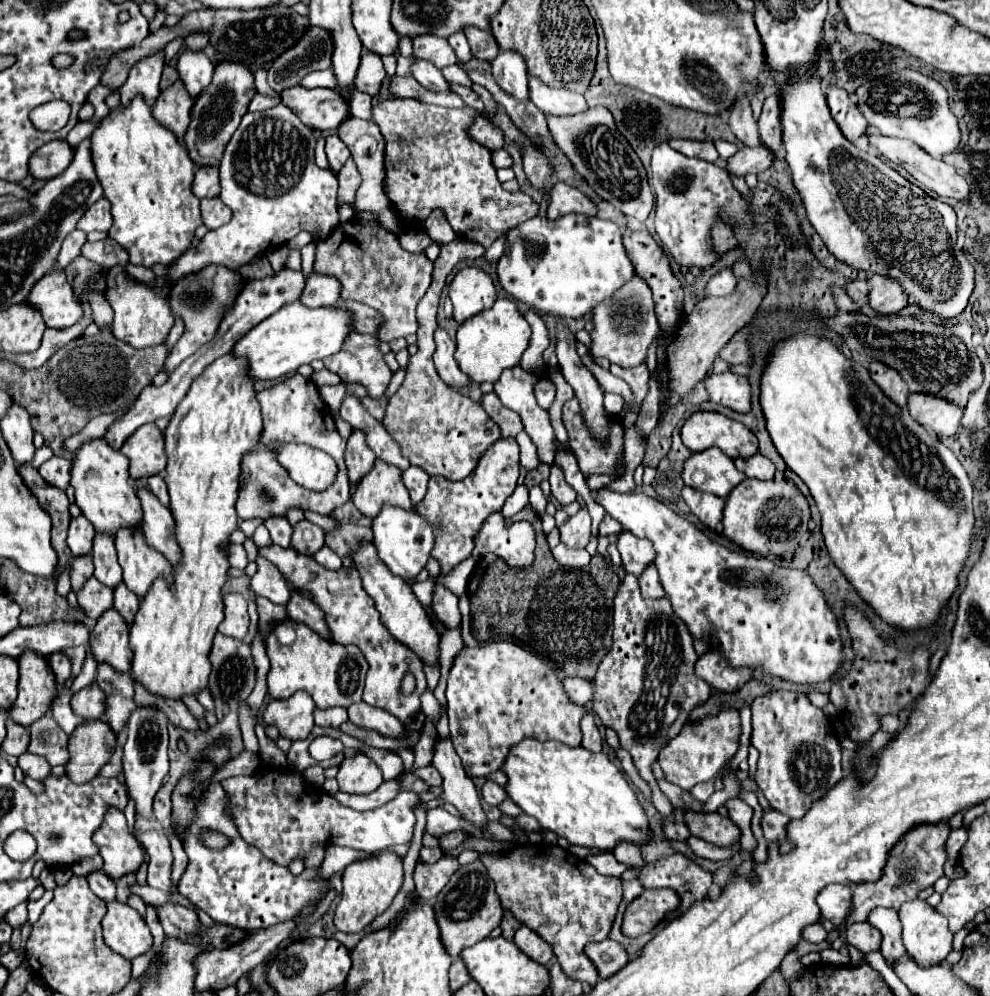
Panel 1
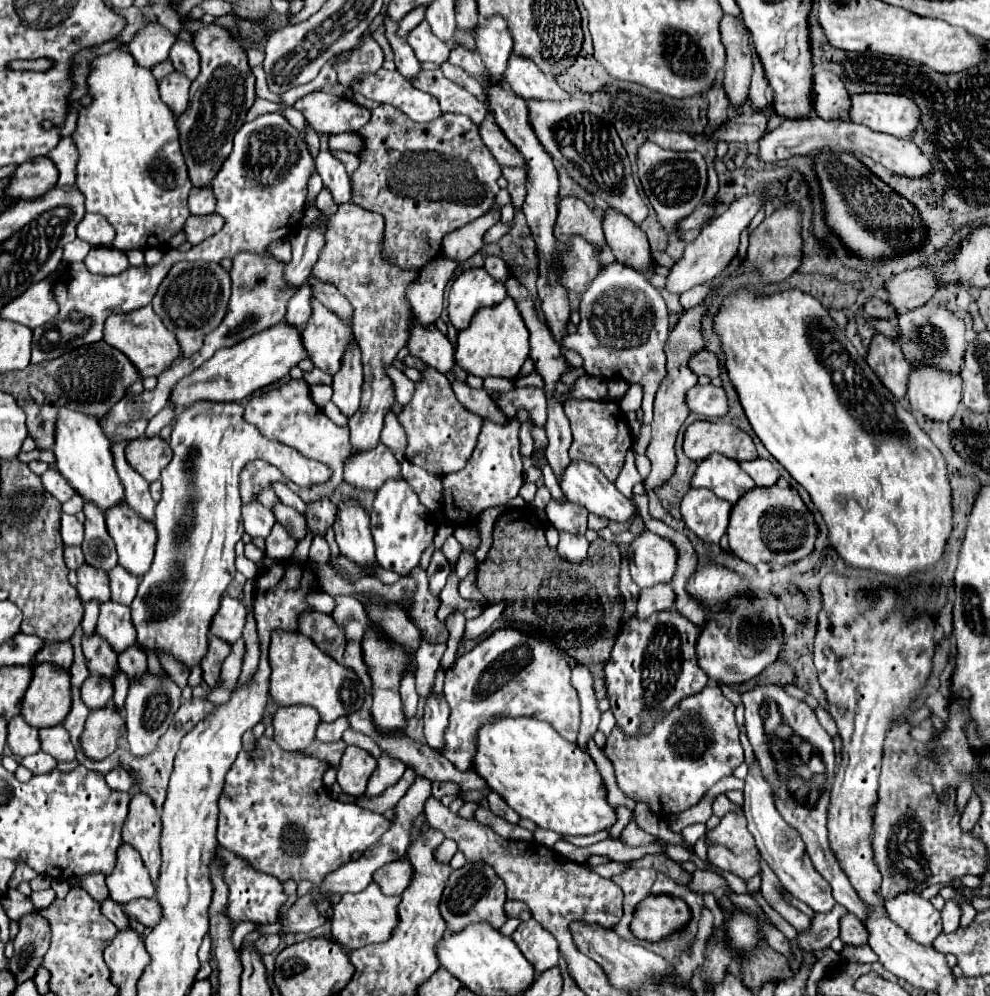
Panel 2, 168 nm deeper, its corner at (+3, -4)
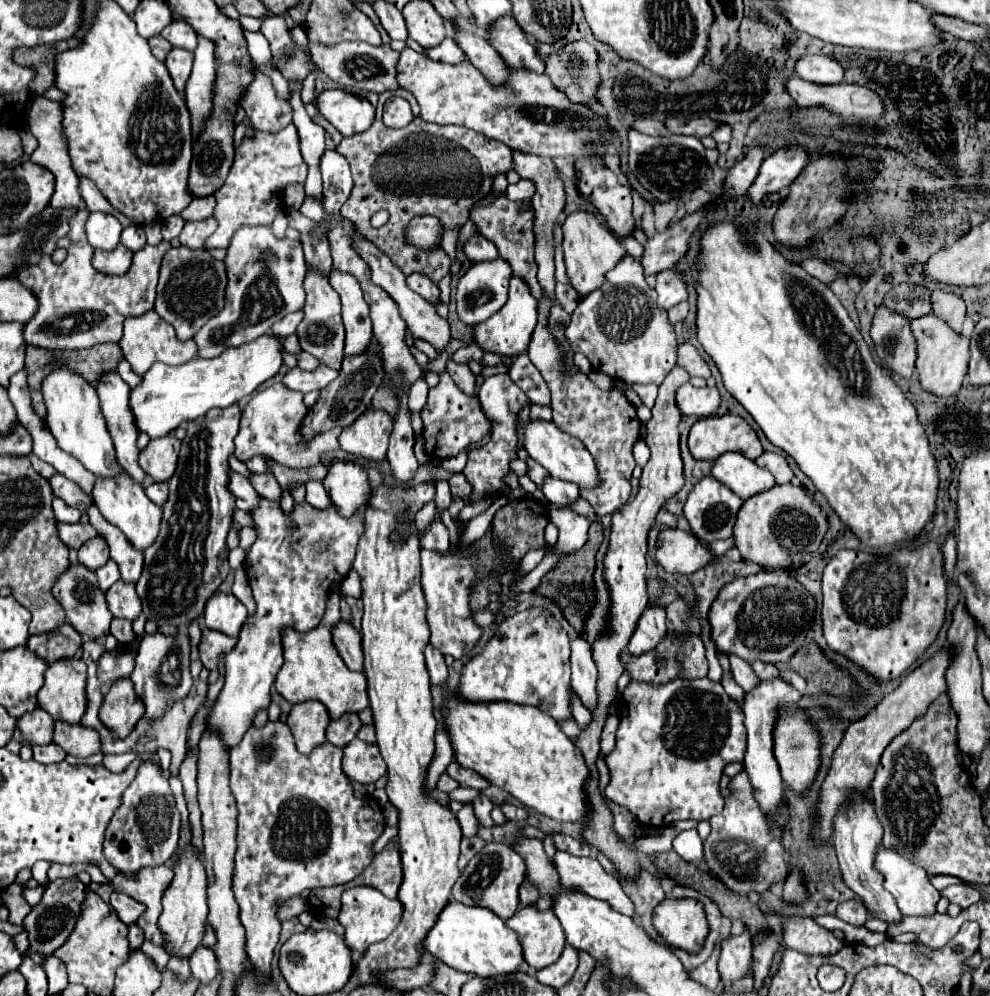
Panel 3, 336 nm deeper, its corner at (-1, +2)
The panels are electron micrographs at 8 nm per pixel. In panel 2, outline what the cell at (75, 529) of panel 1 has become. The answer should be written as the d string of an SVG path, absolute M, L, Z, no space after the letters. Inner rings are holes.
M62 513L62 539L64 545L80 545L84 537L84 525L68 513Z

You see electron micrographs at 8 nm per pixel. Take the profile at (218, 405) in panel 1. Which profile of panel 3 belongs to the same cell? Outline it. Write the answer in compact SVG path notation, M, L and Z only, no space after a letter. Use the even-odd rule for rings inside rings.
M230 405L230 409L210 409L206 417L188 421L178 467L168 481L170 497L162 507L160 535L154 545L144 551L144 571L136 583L142 613L148 621L172 625L192 623L204 613L208 599L230 571L226 535L234 525L236 505L226 481L230 477L228 459L234 455L238 427L238 405Z

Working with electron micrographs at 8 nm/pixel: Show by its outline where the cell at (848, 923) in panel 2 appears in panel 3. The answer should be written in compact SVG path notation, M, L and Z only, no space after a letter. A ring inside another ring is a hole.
M850 899L850 901L844 901L844 903L840 903L838 905L838 909L836 909L836 915L842 919L842 921L846 921L846 923L850 923L850 925L854 925L854 927L862 927L864 923L866 923L866 909L864 909L864 905L858 901L858 899Z

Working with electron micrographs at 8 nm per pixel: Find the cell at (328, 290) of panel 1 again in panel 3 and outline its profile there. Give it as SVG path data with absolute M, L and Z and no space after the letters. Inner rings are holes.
M302 311L290 313L290 315L286 315L282 321L274 323L272 333L274 333L276 337L288 337L288 335L296 333L296 327L300 325L300 321L302 321Z

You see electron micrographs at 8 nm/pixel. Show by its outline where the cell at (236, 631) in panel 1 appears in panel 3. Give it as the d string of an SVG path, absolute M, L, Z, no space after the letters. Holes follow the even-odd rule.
M214 593L204 609L204 619L210 629L218 629L230 637L238 637L242 625L246 623L248 611L234 597L226 593Z

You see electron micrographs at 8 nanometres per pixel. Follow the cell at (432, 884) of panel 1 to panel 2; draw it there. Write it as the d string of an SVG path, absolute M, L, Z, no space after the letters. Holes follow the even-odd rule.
M398 859L394 863L386 863L374 873L374 883L380 885L384 895L402 895L402 891L410 885L412 869L406 859Z

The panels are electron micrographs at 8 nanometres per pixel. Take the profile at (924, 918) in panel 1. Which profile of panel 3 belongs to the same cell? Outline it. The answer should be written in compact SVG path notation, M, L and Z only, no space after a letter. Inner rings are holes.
M880 845L878 855L876 855L876 867L884 873L884 889L888 893L892 893L902 915L906 915L906 917L912 917L912 915L914 917L930 917L936 913L936 903L940 899L940 893L932 887L924 869L916 867L910 859L902 857L900 853L884 849L882 845Z

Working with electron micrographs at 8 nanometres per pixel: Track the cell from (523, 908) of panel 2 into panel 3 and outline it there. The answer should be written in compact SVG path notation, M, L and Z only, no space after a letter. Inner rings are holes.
M524 881L524 883L520 885L520 903L522 903L524 907L534 905L538 897L540 897L540 895L538 895L538 891L536 891L534 885L530 885L528 881Z

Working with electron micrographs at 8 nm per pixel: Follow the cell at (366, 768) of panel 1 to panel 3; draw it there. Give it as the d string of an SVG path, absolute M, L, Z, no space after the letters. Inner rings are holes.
M354 739L344 747L342 769L352 781L370 785L386 773L386 763L378 751L378 745L368 745L360 739Z

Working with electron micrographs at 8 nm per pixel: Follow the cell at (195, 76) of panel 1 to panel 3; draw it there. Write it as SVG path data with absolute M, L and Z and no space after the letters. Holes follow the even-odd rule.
M172 21L162 31L162 37L170 41L172 47L178 47L178 49L194 51L198 47L198 35L194 33L194 29L190 29L190 25L186 25L186 21Z

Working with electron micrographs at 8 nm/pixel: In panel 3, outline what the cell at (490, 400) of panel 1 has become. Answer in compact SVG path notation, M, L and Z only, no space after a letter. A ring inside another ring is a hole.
M450 361L446 365L450 377L454 379L454 383L458 385L458 389L462 389L466 395L474 395L476 393L476 377L472 375L472 371L468 369L468 365L458 365L454 361Z

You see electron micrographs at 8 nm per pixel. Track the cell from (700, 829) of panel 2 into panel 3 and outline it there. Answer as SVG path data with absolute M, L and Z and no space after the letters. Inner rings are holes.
M690 829L690 831L678 833L676 839L674 839L674 851L686 861L698 863L704 857L704 853L702 853L702 839L698 837L698 831Z

